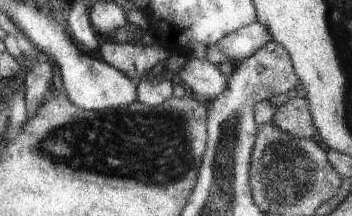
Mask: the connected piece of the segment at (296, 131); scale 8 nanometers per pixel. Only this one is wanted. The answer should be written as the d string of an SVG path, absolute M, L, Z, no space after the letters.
M306 97L289 98L284 104L277 106L270 124L293 137L314 138L315 128Z

